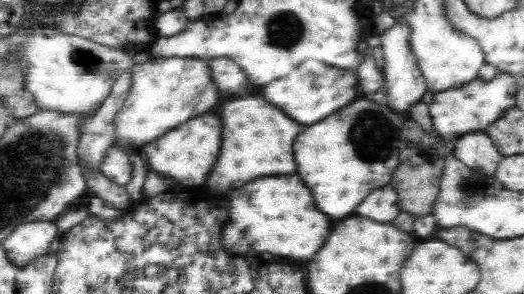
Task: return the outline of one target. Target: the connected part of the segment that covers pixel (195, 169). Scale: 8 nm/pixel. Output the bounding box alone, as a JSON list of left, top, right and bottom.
[139,114,221,186]

